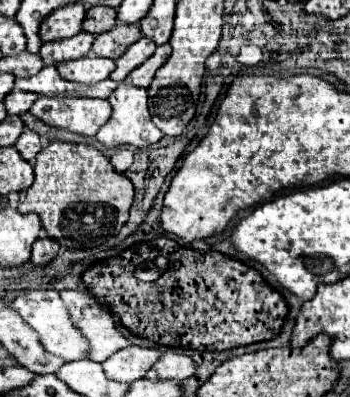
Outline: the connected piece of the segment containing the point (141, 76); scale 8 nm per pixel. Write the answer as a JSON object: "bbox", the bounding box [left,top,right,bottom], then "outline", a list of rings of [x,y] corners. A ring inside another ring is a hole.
{"bbox":[125,45,171,89],"outline":[[[169,45],[157,47],[157,51],[155,51],[143,65],[139,65],[137,69],[133,69],[133,71],[129,73],[129,77],[125,79],[125,83],[137,85],[137,87],[143,87],[143,89],[149,89],[149,85],[151,85],[151,81],[153,81],[153,77],[155,77],[155,71],[157,71],[161,65],[165,65],[165,61],[169,59],[169,55],[171,55],[171,47],[169,47]]]}

